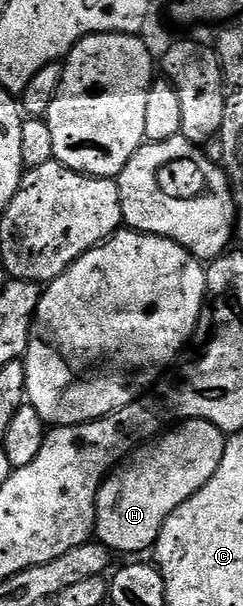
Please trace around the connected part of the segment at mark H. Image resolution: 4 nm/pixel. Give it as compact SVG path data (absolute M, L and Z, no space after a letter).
M187 418L137 447L102 483L94 521L97 541L115 555L138 556L141 550L149 551L164 528L164 520L216 476L227 441L216 424Z

